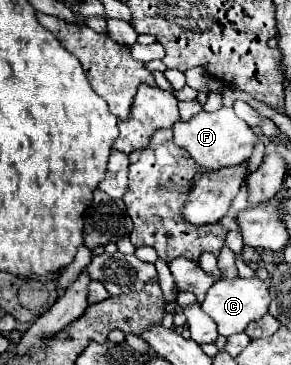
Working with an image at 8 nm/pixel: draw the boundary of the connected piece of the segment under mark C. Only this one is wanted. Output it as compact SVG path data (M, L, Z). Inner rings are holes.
M235 277L235 279L221 279L213 283L213 287L205 295L205 301L201 303L201 309L217 323L219 335L229 337L233 333L243 333L247 323L261 319L267 313L269 303L271 303L271 297L265 281L257 277L249 277L249 279Z

